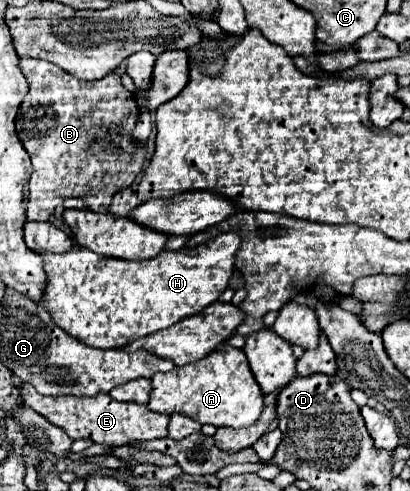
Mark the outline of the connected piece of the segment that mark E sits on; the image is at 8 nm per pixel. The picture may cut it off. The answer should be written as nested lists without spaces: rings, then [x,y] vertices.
[[[23,383],[19,391],[27,407],[35,409],[47,421],[61,427],[71,439],[91,439],[103,445],[129,445],[131,441],[167,437],[169,415],[153,413],[149,411],[147,405],[141,403],[121,403],[107,393],[99,393],[97,397],[75,397],[75,395],[47,397],[39,395],[29,383]]]

